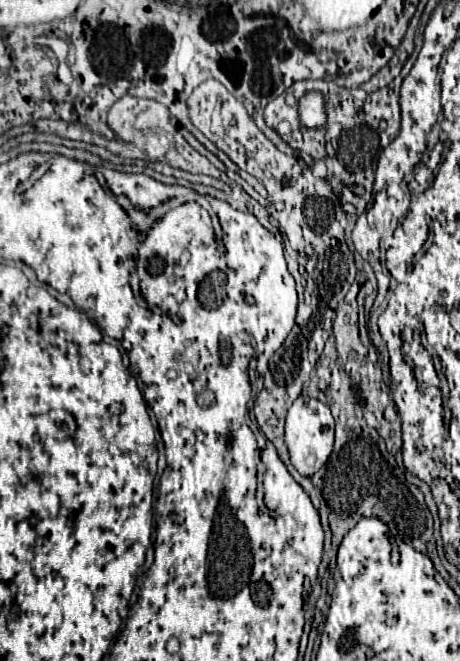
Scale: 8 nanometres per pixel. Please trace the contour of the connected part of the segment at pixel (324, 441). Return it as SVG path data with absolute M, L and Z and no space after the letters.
M310 396L296 398L292 402L292 406L288 408L284 442L288 446L290 460L292 460L294 468L302 476L310 478L314 472L318 472L328 462L328 456L332 452L332 444L334 444L334 418L330 414L330 408L326 404L322 404L320 400L310 398Z

